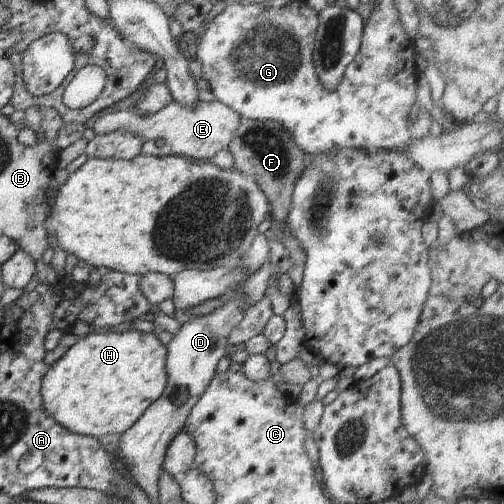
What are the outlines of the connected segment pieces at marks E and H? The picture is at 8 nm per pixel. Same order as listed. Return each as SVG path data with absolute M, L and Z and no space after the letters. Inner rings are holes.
M215 98L210 102L198 101L193 107L184 106L173 100L153 115L142 115L132 108L104 114L95 120L92 129L97 135L122 129L138 135L144 141L161 138L170 145L174 155L185 158L190 156L195 160L210 160L220 150L228 148L242 122L243 119L237 112Z
M92 331L49 367L41 395L46 412L66 430L99 439L132 428L167 385L167 348L154 332Z

